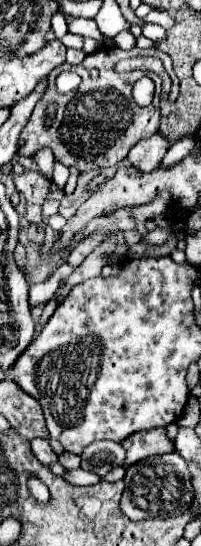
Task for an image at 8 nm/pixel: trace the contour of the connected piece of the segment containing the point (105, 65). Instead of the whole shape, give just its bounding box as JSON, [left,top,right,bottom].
[18,47,160,171]

